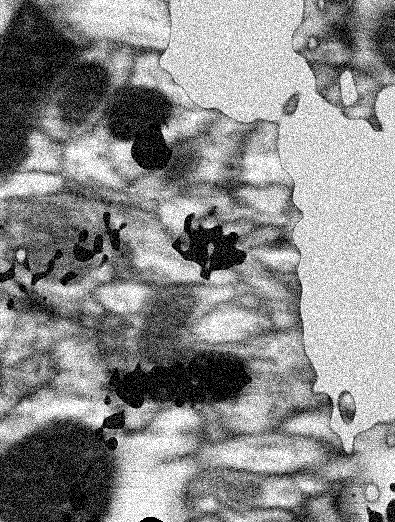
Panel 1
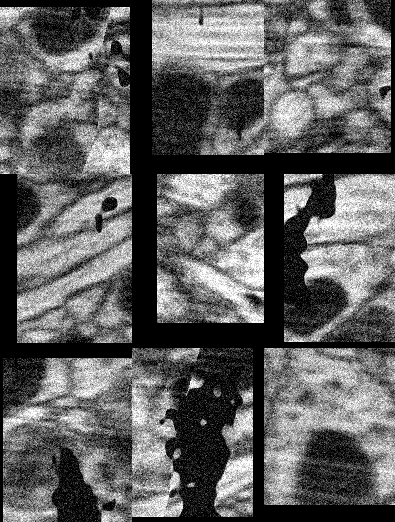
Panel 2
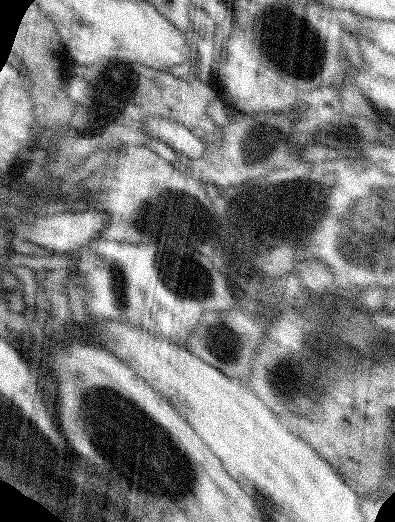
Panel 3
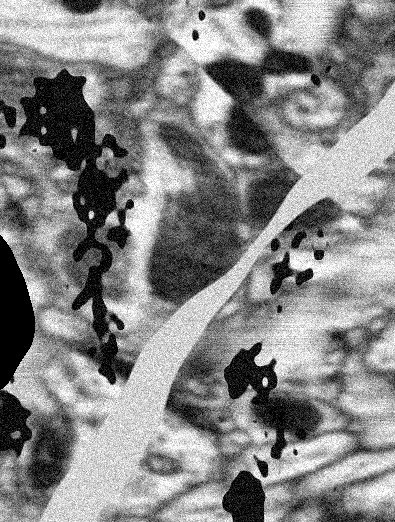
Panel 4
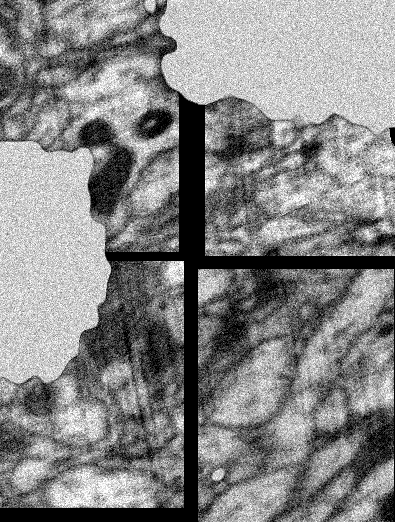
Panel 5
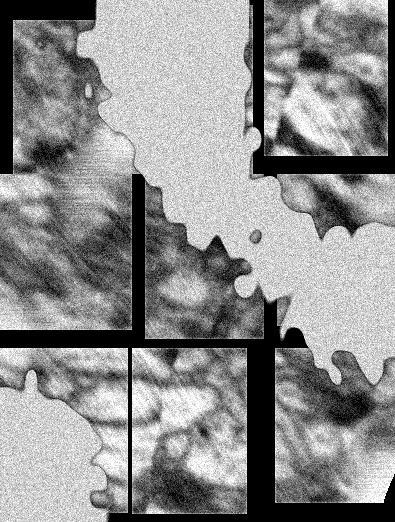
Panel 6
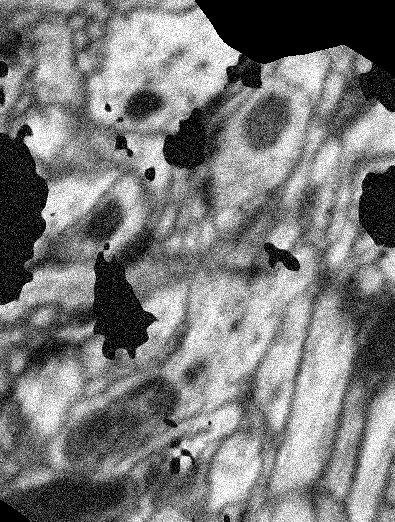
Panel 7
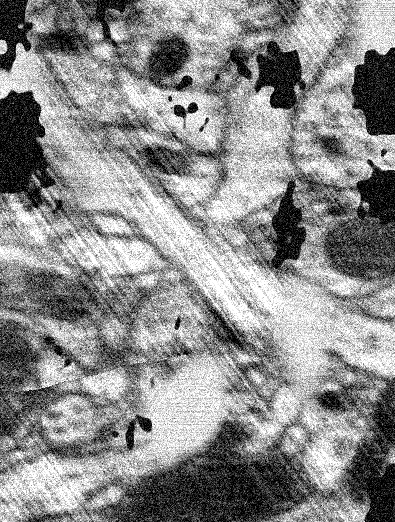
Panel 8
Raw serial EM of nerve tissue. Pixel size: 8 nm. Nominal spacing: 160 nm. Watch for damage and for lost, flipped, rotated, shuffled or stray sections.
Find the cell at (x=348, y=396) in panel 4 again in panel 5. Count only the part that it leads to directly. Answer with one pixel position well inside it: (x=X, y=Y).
(x=334, y=411)

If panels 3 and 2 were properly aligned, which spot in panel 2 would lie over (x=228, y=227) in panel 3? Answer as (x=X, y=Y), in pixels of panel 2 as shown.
(x=31, y=53)

